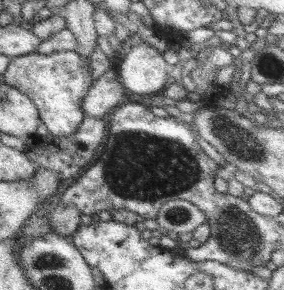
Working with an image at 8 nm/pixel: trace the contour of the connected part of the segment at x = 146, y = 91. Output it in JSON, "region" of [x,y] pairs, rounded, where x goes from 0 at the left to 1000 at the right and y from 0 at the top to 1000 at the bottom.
{"region":[[[521,152],[479,162],[444,159],[405,217],[423,286],[447,321],[472,328],[539,328],[577,314],[602,248],[574,183]]]}

